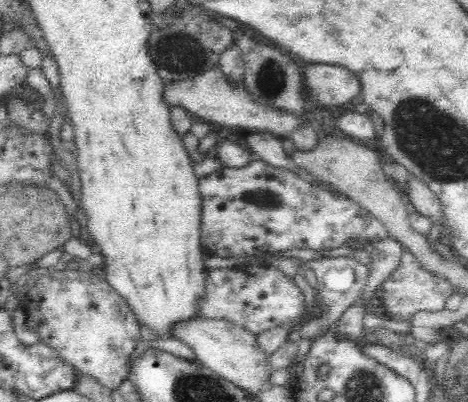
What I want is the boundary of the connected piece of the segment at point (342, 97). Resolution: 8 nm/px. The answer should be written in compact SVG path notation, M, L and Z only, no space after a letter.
M309 62L305 67L304 79L303 84L311 90L310 97L312 100L326 108L355 102L355 98L360 94L360 80L356 73L345 69L343 66Z

